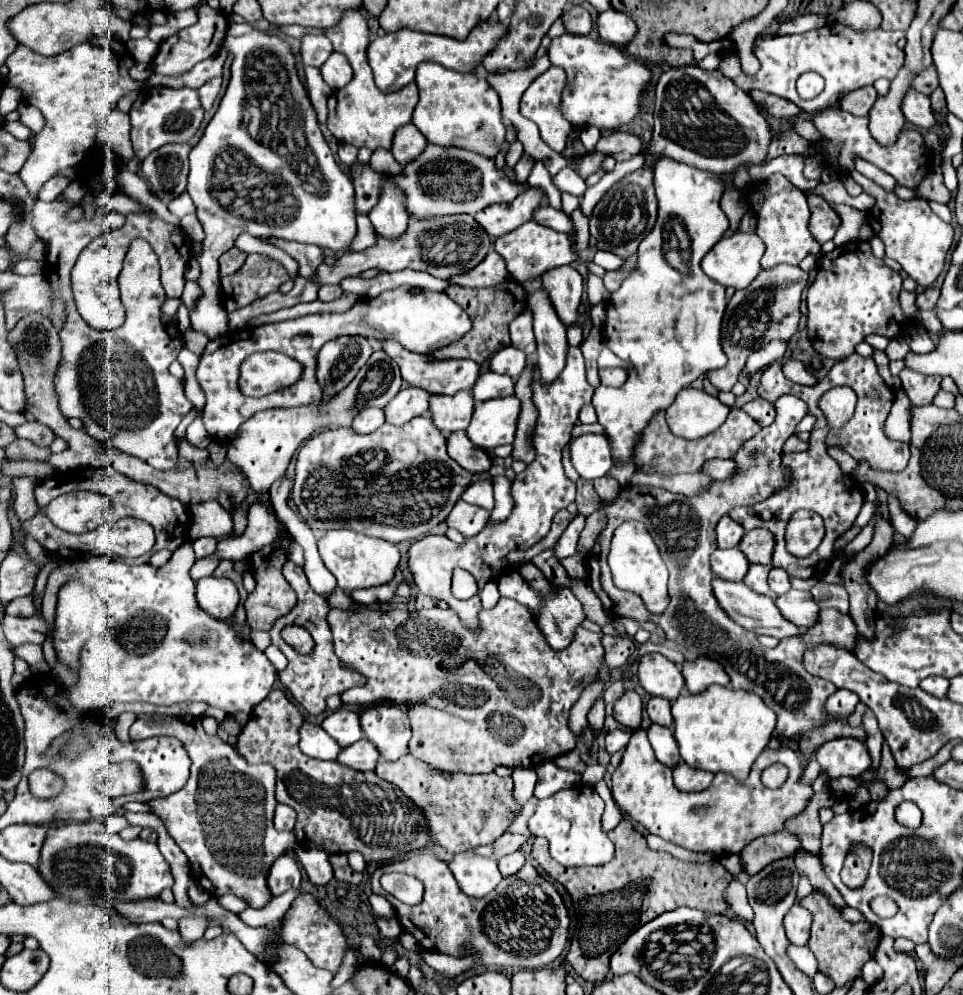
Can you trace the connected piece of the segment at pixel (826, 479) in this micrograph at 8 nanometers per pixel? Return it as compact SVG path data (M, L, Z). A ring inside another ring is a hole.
M814 428L810 437L810 448L806 452L783 454L783 465L787 466L788 472L791 474L791 480L786 488L774 492L770 498L766 498L760 504L734 508L730 512L732 519L737 521L738 524L742 524L746 531L755 528L770 530L772 536L774 536L774 542L776 542L771 566L783 568L790 577L796 578L812 578L818 572L824 572L828 568L828 564L832 562L832 544L834 544L834 540L840 534L844 534L846 530L852 528L852 524L854 524L854 520L856 520L856 516L858 516L858 512L860 512L860 508L864 504L864 494L856 486L856 482L842 472L842 468L838 466L836 460L832 460L826 454L826 428L824 430ZM798 508L808 508L808 510L820 514L822 520L824 520L824 526L826 526L824 540L822 540L822 544L816 550L816 564L810 562L810 560L798 560L798 558L786 554L786 548L784 548L786 522L788 522L790 514L796 512ZM805 568L812 568L812 570L804 570Z

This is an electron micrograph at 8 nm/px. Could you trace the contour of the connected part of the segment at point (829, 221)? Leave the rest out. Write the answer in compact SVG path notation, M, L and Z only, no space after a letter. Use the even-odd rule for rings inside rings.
M808 192L806 198L808 198L808 204L810 204L810 212L812 212L808 228L810 228L812 236L820 244L824 244L824 242L834 238L836 228L840 226L840 218L836 216L836 212L828 206L828 202L822 196L818 196L814 192Z

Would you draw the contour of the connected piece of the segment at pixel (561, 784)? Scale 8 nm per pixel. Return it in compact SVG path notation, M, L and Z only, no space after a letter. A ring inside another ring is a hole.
M554 760L542 762L536 766L538 770L538 782L534 788L534 796L536 798L548 798L564 788L574 788L580 784L580 776L570 772L570 770L562 770L556 766Z

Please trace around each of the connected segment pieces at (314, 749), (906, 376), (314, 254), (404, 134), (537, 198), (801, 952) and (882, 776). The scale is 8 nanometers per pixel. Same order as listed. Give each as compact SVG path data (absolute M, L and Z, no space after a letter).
M304 722L298 734L300 734L300 748L306 756L318 758L318 760L336 760L340 746L320 726L312 722Z
M904 368L900 372L900 380L902 380L902 388L910 396L912 404L926 406L926 404L932 404L936 392L940 390L938 380L942 380L942 378L940 376L924 376L910 368Z
M264 240L264 242L272 244L272 246L278 246L284 252L288 252L300 264L300 274L302 276L312 276L316 266L324 258L324 252L314 244L300 244L300 242L286 242L286 240Z
M404 124L392 140L392 154L396 162L406 164L414 160L426 148L426 144L428 140L422 136L422 132L414 124Z
M528 188L512 204L492 204L482 212L478 212L474 220L482 224L488 236L498 238L528 222L532 218L534 208L542 202L542 198L544 198L542 188Z
M788 946L786 948L786 954L790 956L790 960L796 964L796 968L800 968L806 976L814 976L818 970L816 970L816 958L814 958L814 954L806 948L806 946L802 946L802 948L798 948L798 946Z
M885 740L882 744L882 755L878 770L876 772L866 771L862 775L862 785L867 788L874 780L882 781L889 789L899 788L908 780L906 774L897 766Z

